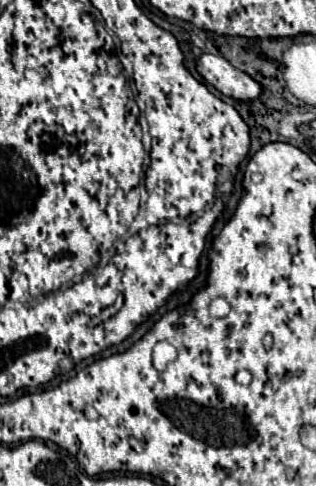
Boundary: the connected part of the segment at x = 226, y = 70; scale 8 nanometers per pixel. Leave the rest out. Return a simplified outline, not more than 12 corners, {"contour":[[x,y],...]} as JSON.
{"contour":[[203,53],[197,71],[223,95],[253,101],[261,85],[219,55]]}

